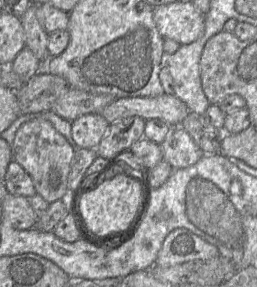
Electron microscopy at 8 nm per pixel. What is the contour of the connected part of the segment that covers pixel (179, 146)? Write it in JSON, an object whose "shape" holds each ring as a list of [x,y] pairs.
{"shape":[[[171,126],[160,147],[163,160],[173,169],[192,166],[203,156],[202,151],[182,126]]]}

